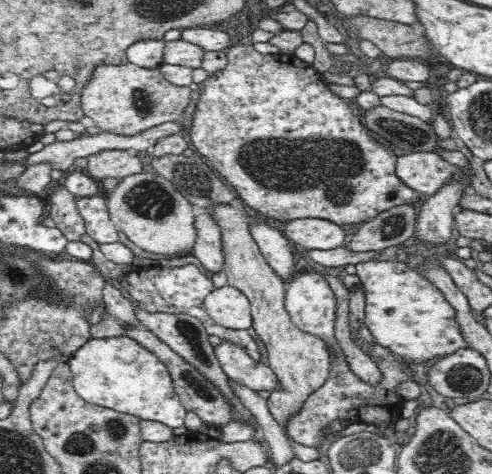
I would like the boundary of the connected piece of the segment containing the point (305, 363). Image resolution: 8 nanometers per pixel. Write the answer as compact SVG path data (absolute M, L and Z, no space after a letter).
M229 203L212 205L205 212L216 222L221 234L224 256L224 273L227 284L240 290L249 300L252 313L252 327L265 343L270 367L280 380L280 391L273 391L267 399L271 414L285 427L285 420L295 414L307 396L311 395L329 378L332 358L330 351L319 337L303 332L285 309L286 285L267 264L259 246L253 239L251 217L243 208Z

